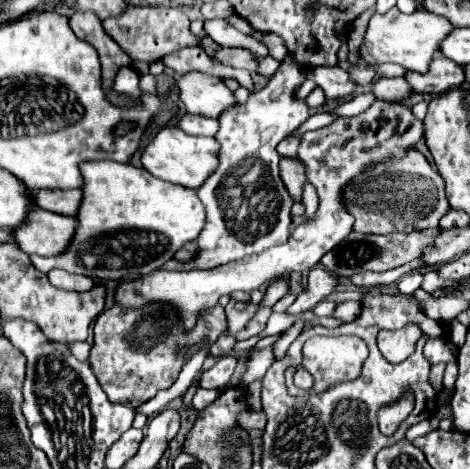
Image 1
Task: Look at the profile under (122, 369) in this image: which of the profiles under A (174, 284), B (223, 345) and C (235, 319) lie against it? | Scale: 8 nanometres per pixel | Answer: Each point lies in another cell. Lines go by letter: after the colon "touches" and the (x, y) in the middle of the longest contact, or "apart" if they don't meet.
A: touches (174, 306)
B: touches (218, 337)
C: touches (225, 320)

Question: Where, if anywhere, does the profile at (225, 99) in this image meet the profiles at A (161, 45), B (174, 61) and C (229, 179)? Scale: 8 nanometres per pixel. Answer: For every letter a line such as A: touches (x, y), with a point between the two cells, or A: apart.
A: apart
B: touches (200, 71)
C: touches (224, 109)

